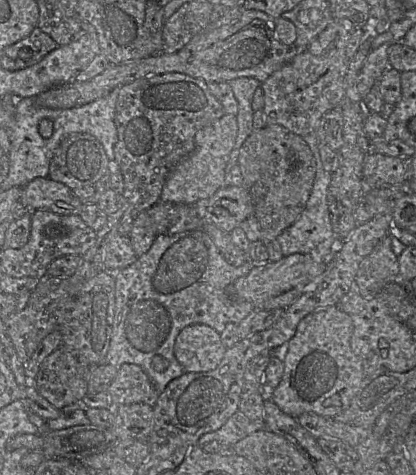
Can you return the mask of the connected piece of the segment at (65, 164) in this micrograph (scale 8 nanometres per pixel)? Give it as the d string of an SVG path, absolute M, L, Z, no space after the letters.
M71 134L55 151L49 178L72 190L95 185L109 173L109 161L102 144L95 137Z

